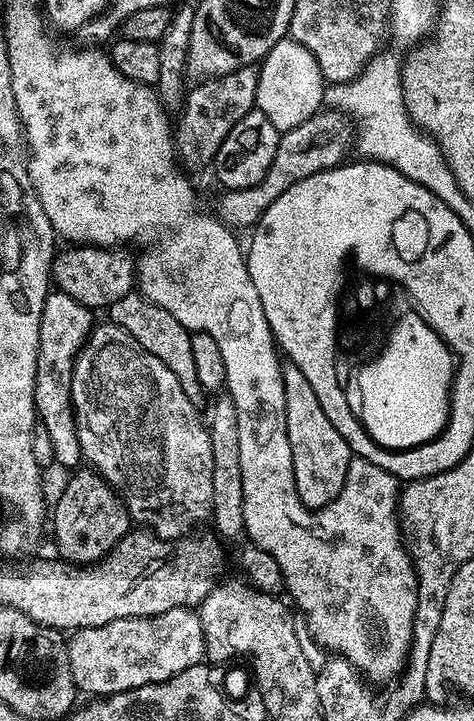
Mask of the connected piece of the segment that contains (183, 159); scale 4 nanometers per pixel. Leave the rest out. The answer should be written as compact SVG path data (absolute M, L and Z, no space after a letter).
M255 67L239 68L225 76L213 76L211 80L202 80L195 85L196 89L189 91L182 101L184 113L180 116L180 121L176 120L174 124L175 150L179 163L185 169L204 168L213 163L230 130L246 118L246 114L256 108L256 95L258 94L259 74Z

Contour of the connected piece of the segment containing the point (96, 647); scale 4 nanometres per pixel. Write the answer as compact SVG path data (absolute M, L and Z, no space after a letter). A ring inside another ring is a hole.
M191 608L166 610L157 616L135 616L106 622L106 626L81 628L67 641L70 674L81 693L107 698L147 684L161 684L205 659L204 635L199 615Z

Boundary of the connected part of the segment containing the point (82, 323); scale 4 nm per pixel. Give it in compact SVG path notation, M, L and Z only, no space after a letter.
M59 290L49 291L42 306L42 320L38 326L38 362L34 378L34 406L39 427L50 438L57 465L76 470L81 467L82 457L76 433L76 416L72 413L72 367L80 348L88 340L94 327L93 313L82 306L70 294Z

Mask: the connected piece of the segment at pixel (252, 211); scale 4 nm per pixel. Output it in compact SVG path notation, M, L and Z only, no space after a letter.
M321 110L307 118L296 129L283 133L278 142L278 150L274 150L274 162L270 162L270 170L266 170L264 179L254 186L234 188L221 191L216 200L214 215L217 220L233 230L251 229L266 214L269 206L275 202L290 186L302 182L302 178L310 178L314 174L326 171L327 168L338 168L345 163L348 151L354 148L354 124L345 113L339 110Z

